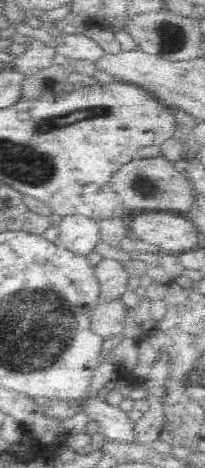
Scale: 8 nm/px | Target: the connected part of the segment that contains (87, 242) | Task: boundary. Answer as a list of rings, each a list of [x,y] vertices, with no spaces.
[[[65,214],[61,217],[58,226],[61,245],[83,256],[92,252],[99,242],[97,223],[81,214]]]

